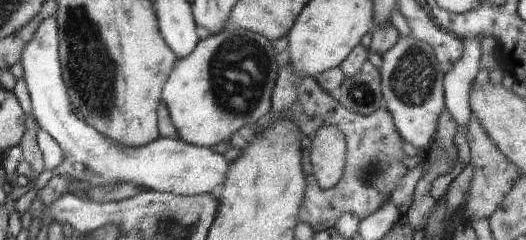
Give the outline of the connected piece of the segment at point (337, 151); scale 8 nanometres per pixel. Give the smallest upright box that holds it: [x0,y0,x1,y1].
[309,125,345,189]

